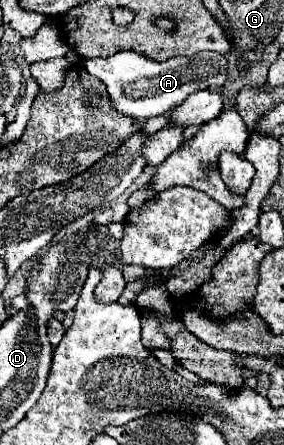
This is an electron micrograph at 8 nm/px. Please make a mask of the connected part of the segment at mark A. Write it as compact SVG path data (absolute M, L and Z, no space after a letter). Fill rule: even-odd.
M116 52L108 58L84 60L84 68L100 78L120 114L132 116L136 120L148 120L168 112L170 108L182 104L186 96L210 86L222 86L228 80L228 60L218 52L200 52L194 56L178 56L164 62L146 58L140 52Z

